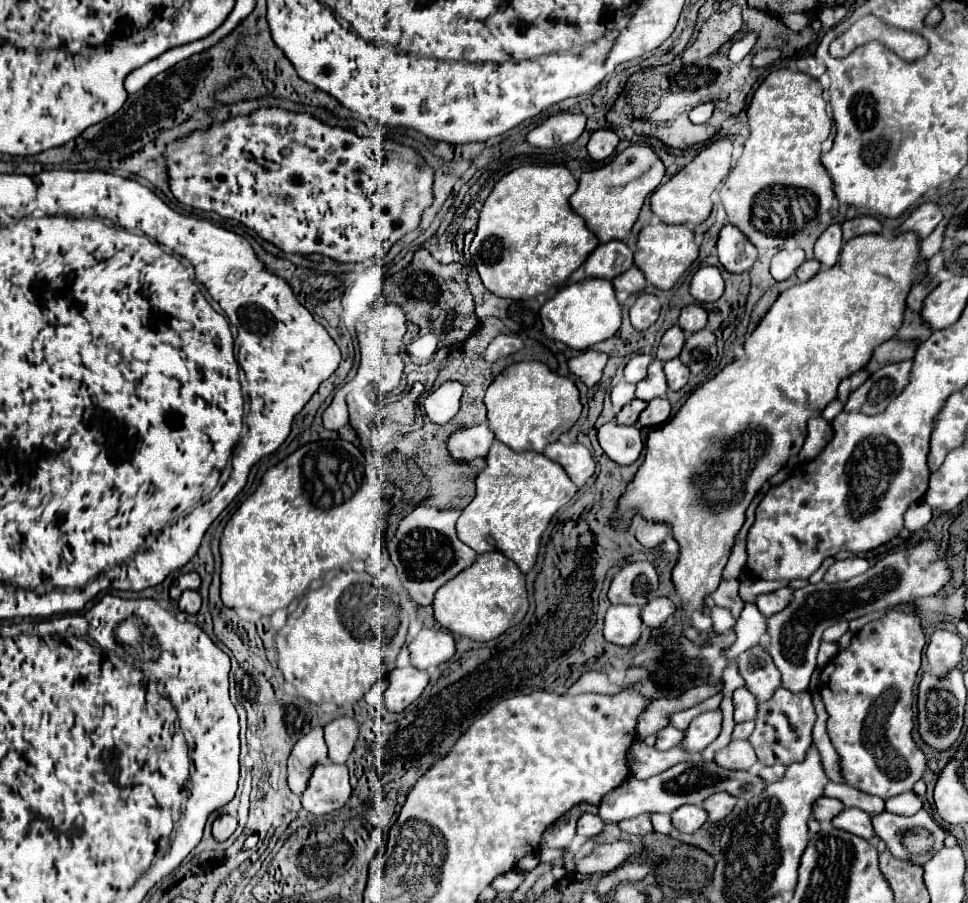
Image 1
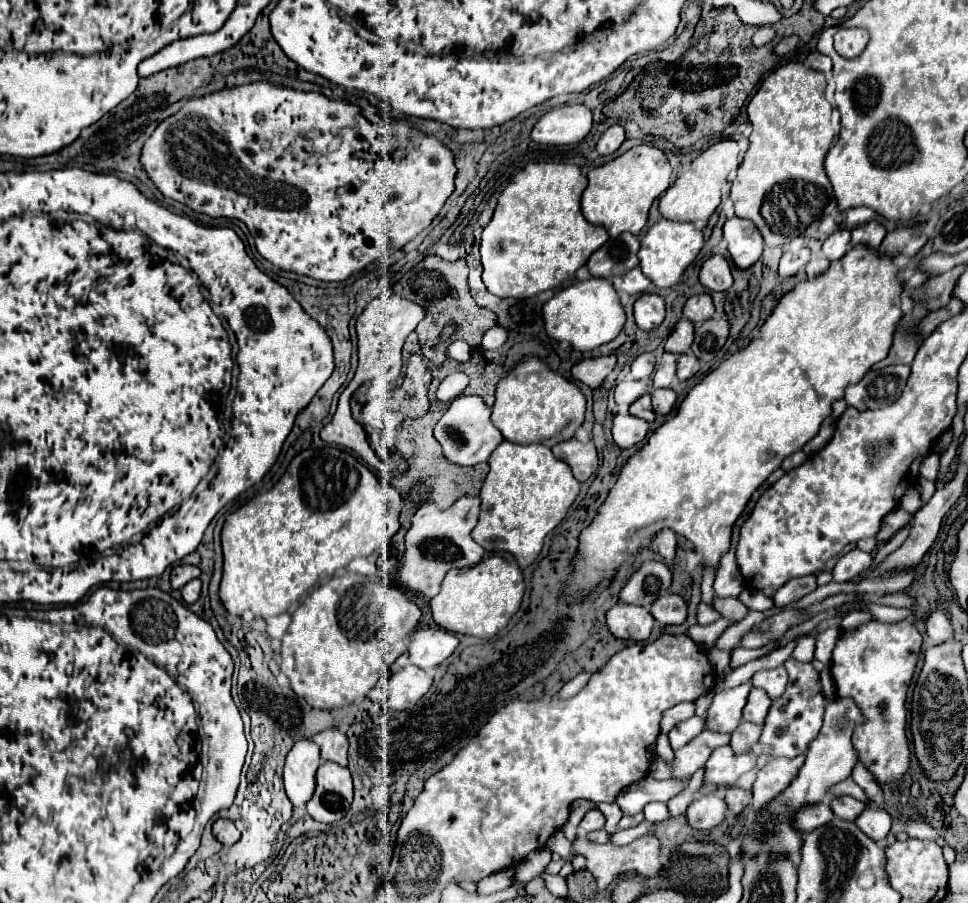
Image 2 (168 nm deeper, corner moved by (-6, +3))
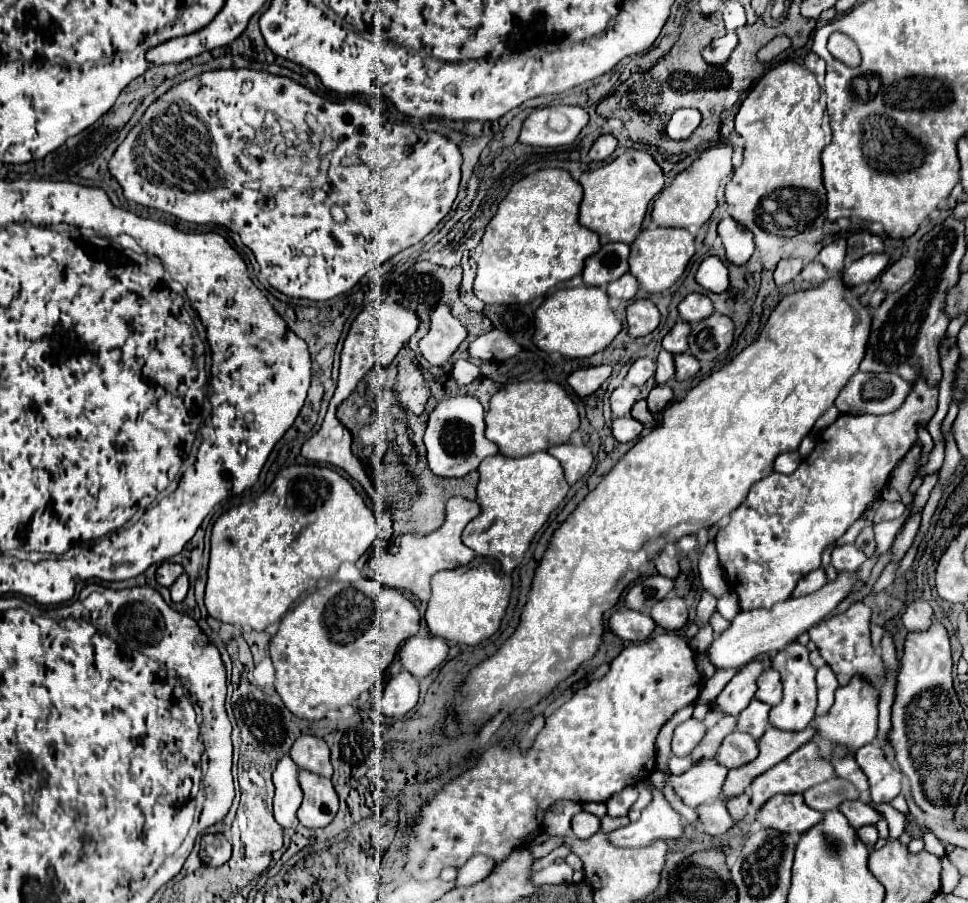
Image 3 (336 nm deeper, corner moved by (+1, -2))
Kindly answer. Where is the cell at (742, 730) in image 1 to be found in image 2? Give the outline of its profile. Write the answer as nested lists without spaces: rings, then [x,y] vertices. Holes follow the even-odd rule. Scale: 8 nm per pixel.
[[[742,721],[742,723],[734,729],[730,745],[732,745],[732,749],[734,749],[736,753],[748,751],[748,749],[758,741],[760,733],[762,733],[762,727],[760,727],[760,725],[754,725],[754,723]]]

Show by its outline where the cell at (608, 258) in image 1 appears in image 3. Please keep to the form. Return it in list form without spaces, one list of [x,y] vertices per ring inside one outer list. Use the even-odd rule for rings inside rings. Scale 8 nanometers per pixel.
[[[605,244],[597,254],[585,262],[583,280],[587,286],[605,288],[609,282],[629,272],[629,246],[627,244]]]

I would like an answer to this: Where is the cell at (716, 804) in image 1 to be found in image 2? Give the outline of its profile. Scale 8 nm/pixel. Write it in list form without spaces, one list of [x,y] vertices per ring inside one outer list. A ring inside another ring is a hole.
[[[728,787],[724,791],[724,801],[728,805],[728,811],[734,813],[734,815],[738,815],[748,805],[750,797],[752,797],[752,793],[750,791],[744,791],[740,787]]]

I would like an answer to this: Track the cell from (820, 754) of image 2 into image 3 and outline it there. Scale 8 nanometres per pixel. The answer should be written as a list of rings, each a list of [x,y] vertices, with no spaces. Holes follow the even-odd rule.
[[[853,676],[847,686],[839,686],[835,692],[835,704],[831,706],[827,716],[817,716],[813,720],[813,726],[817,728],[817,738],[821,754],[831,760],[831,750],[837,744],[845,744],[849,750],[857,750],[877,736],[877,702],[879,702],[879,690],[871,682],[865,682],[859,676]]]

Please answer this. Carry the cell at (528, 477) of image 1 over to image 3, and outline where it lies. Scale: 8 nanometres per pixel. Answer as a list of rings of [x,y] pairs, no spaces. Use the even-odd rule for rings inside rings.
[[[537,452],[523,458],[509,458],[503,454],[495,454],[485,458],[479,464],[479,484],[477,484],[477,504],[481,506],[481,512],[477,518],[473,518],[465,530],[463,530],[463,544],[475,550],[481,556],[491,556],[501,564],[503,572],[513,572],[527,552],[535,532],[547,522],[549,514],[561,504],[569,490],[569,484],[563,476],[561,464],[549,454],[549,452]]]

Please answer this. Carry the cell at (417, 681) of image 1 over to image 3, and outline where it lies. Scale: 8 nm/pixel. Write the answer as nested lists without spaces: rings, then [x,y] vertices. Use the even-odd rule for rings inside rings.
[[[401,670],[387,682],[383,698],[379,702],[379,710],[385,716],[401,718],[417,704],[417,698],[419,698],[419,682],[413,678],[413,674]]]

